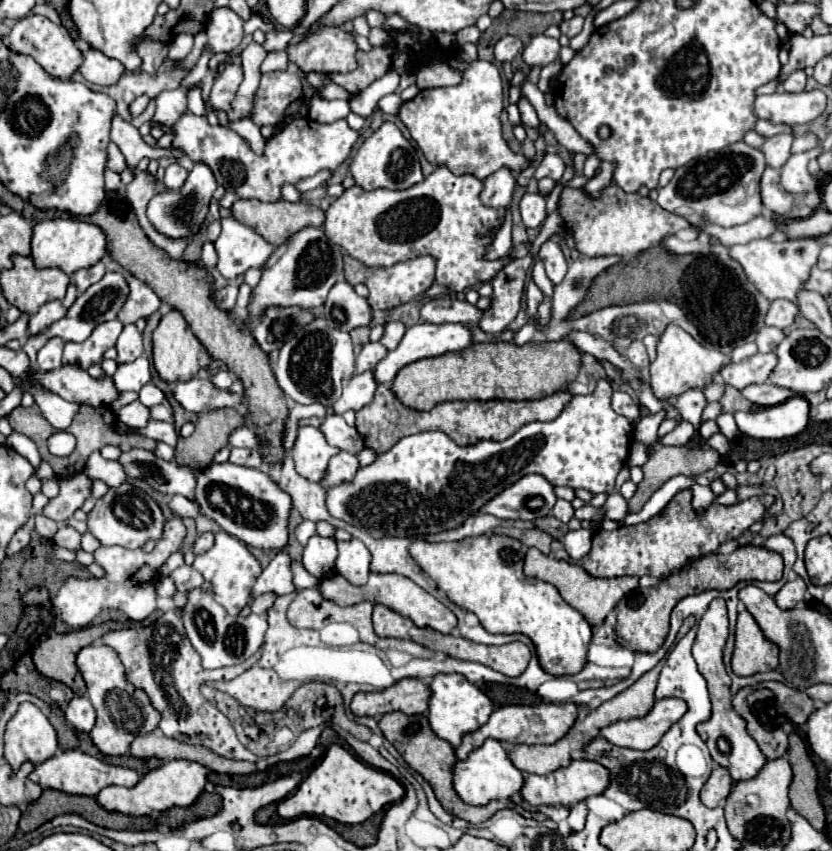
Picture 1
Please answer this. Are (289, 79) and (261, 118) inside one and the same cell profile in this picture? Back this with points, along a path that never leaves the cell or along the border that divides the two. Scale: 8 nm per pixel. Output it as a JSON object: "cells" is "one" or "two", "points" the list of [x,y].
{"cells":"one","points":[[259,110]]}

